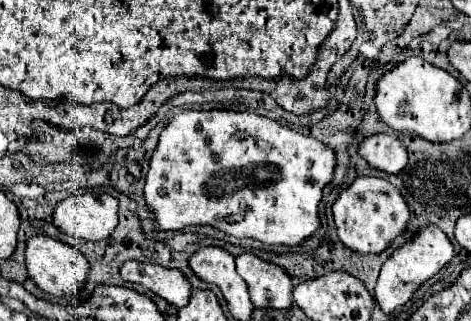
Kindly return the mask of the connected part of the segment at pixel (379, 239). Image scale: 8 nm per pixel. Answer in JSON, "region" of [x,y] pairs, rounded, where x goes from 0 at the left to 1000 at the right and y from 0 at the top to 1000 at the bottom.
{"region":[[[756,551],[752,570],[722,595],[705,639],[705,676],[722,751],[752,788],[811,788],[828,751],[858,720],[870,657],[858,614],[815,558],[798,551]]]}

